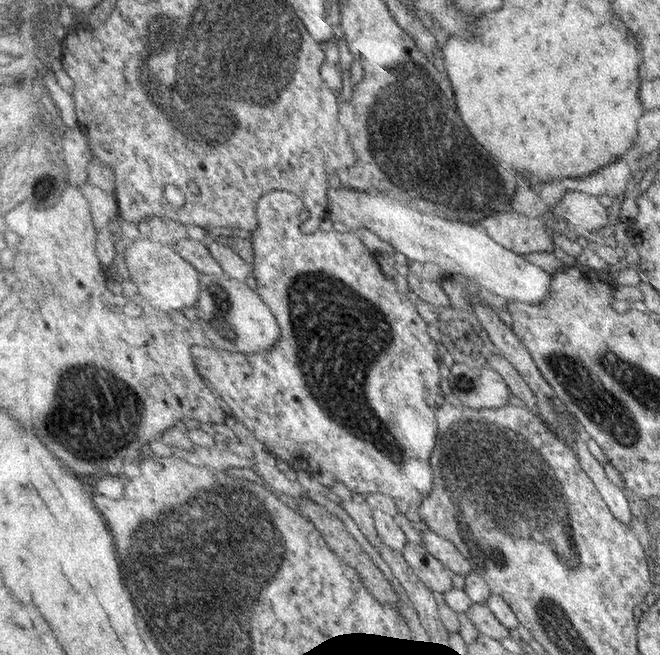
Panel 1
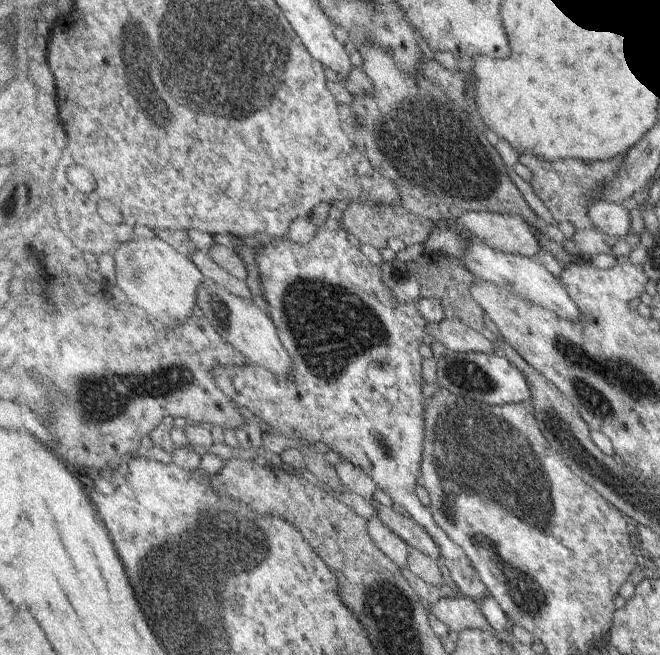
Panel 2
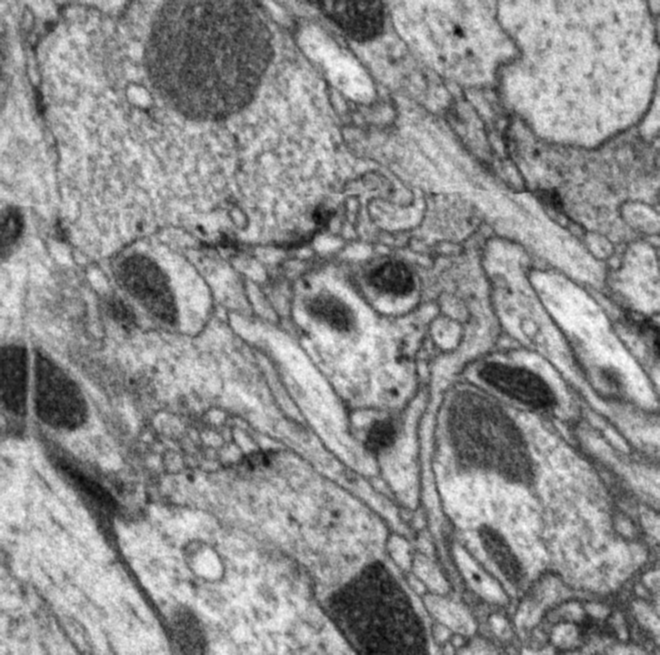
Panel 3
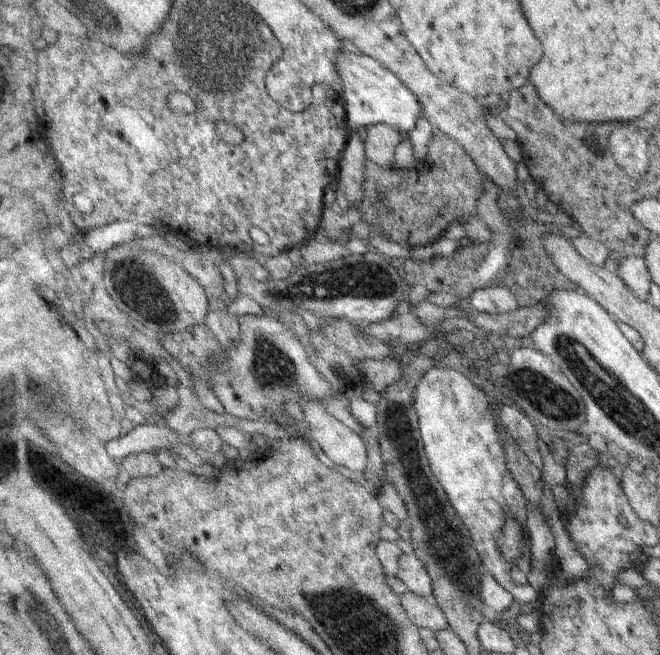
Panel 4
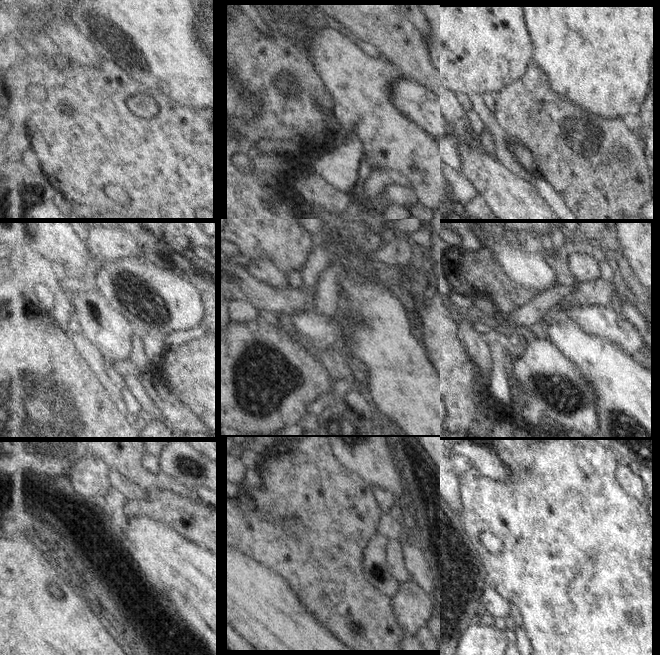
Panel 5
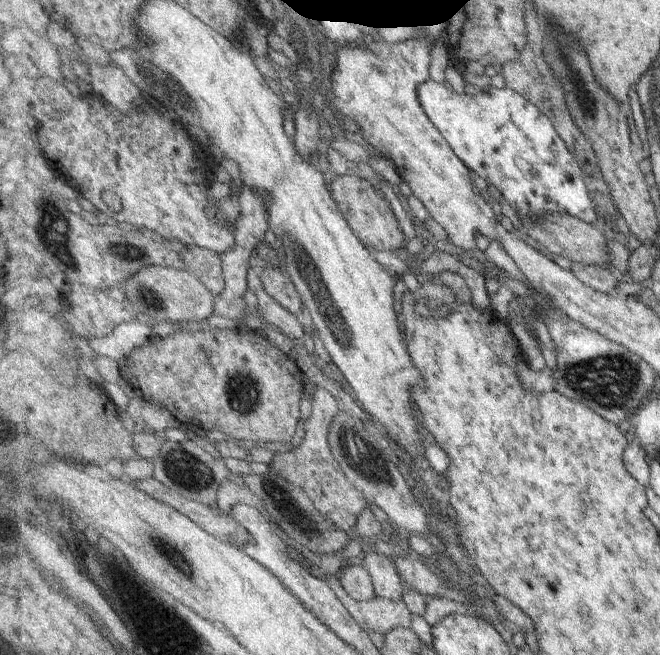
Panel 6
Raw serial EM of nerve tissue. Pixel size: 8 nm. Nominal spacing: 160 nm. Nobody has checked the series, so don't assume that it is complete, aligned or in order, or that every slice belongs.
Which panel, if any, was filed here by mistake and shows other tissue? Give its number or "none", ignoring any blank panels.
none

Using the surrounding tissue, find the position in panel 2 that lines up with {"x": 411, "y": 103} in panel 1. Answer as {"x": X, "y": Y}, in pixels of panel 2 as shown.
{"x": 404, "y": 98}

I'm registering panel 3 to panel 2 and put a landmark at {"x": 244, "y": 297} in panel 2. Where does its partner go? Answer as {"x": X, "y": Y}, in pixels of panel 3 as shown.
{"x": 252, "y": 297}

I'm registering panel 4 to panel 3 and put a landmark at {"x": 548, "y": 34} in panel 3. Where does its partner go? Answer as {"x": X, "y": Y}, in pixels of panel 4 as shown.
{"x": 556, "y": 34}

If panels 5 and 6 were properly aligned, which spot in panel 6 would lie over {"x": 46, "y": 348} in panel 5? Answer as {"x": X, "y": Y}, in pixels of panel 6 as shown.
{"x": 52, "y": 344}

